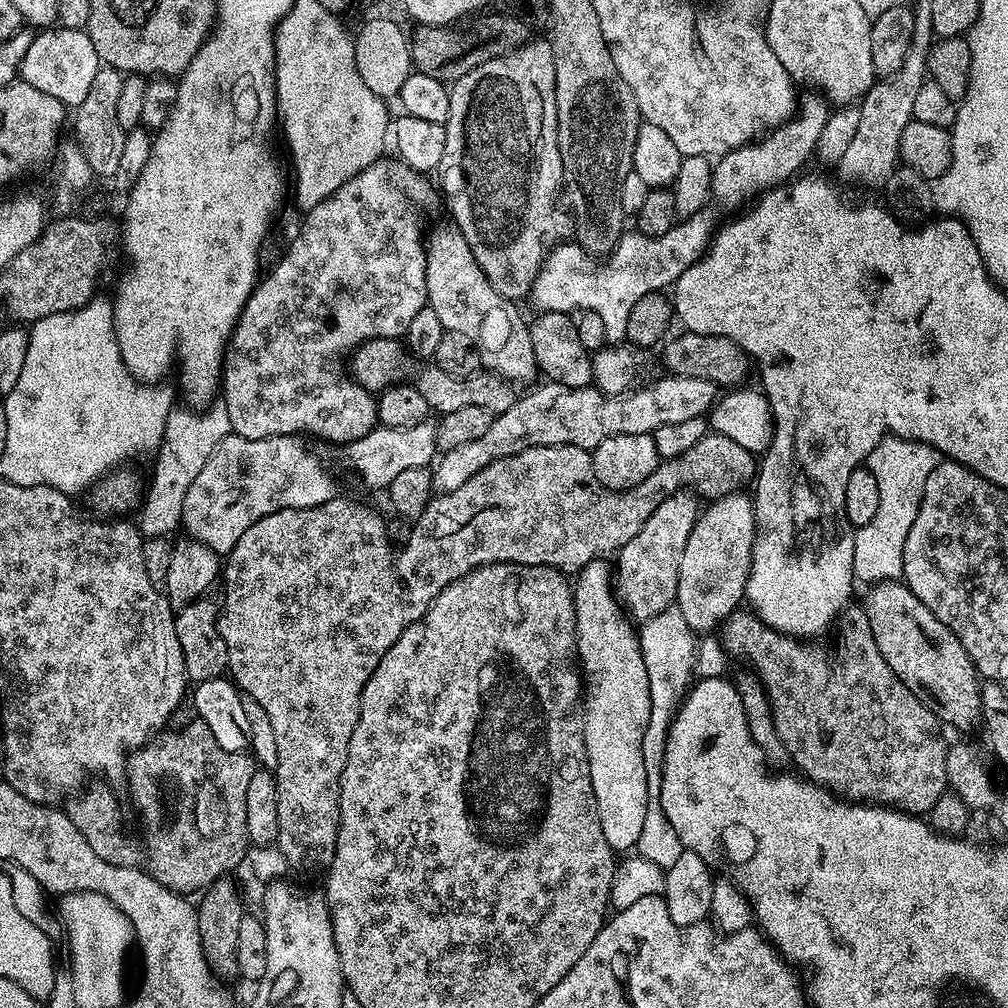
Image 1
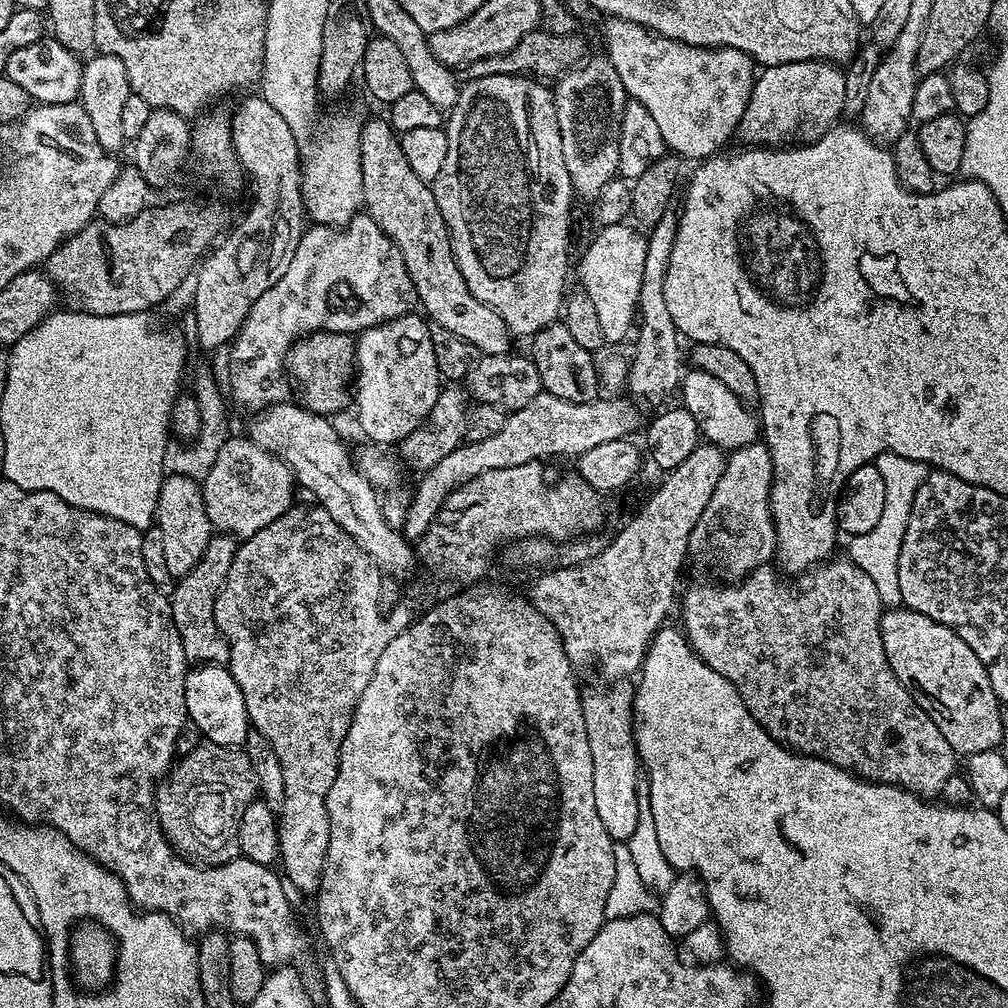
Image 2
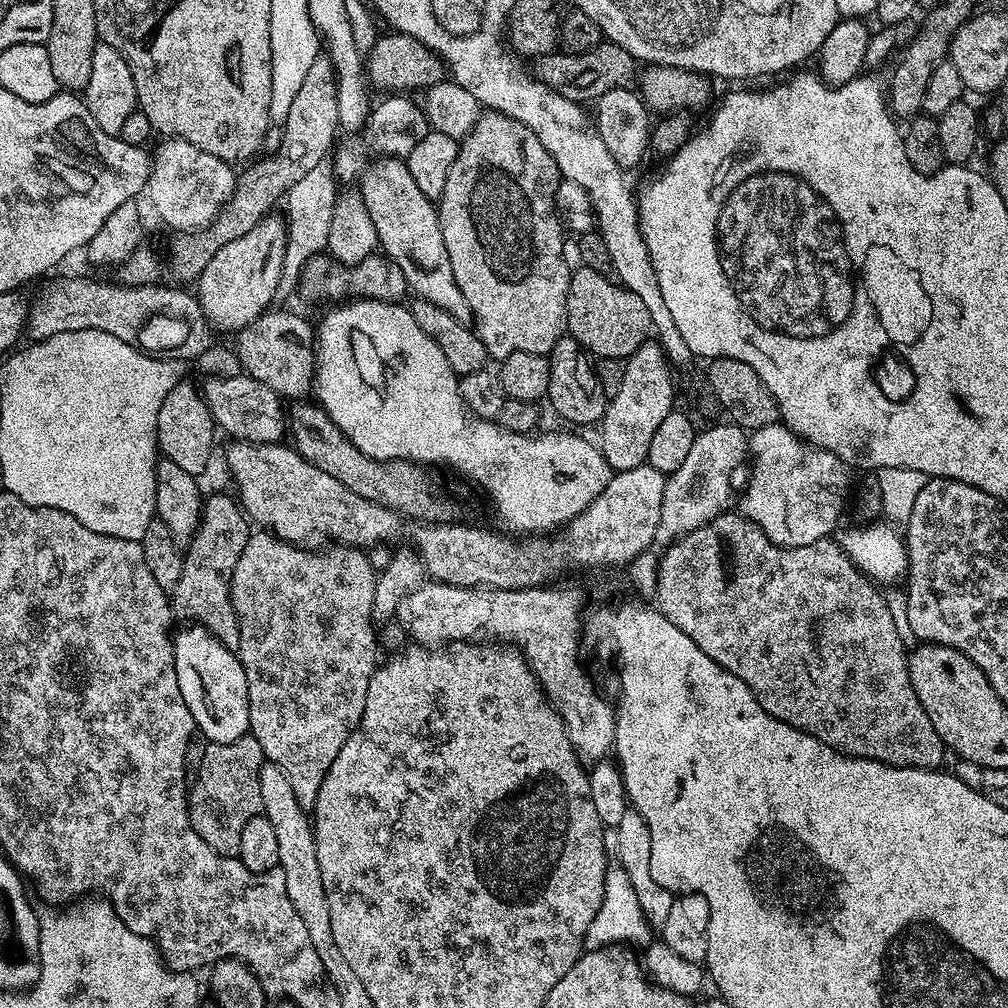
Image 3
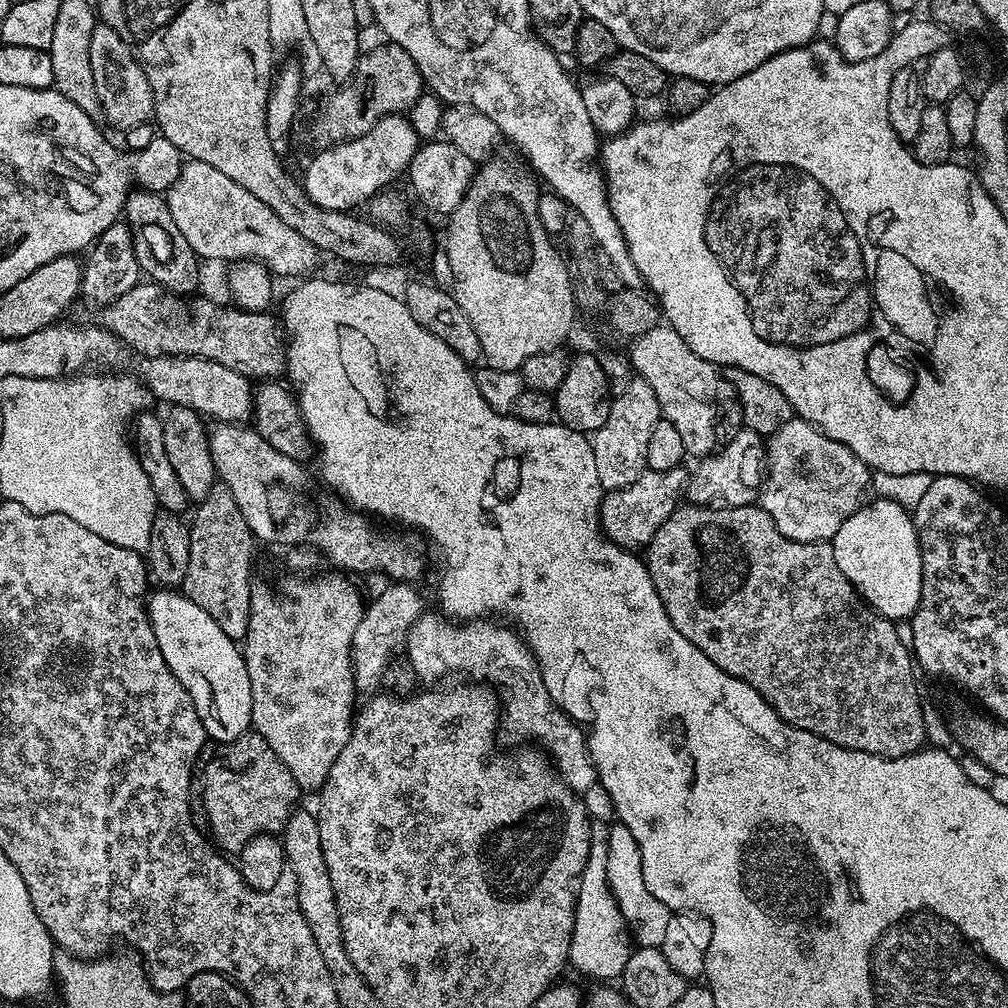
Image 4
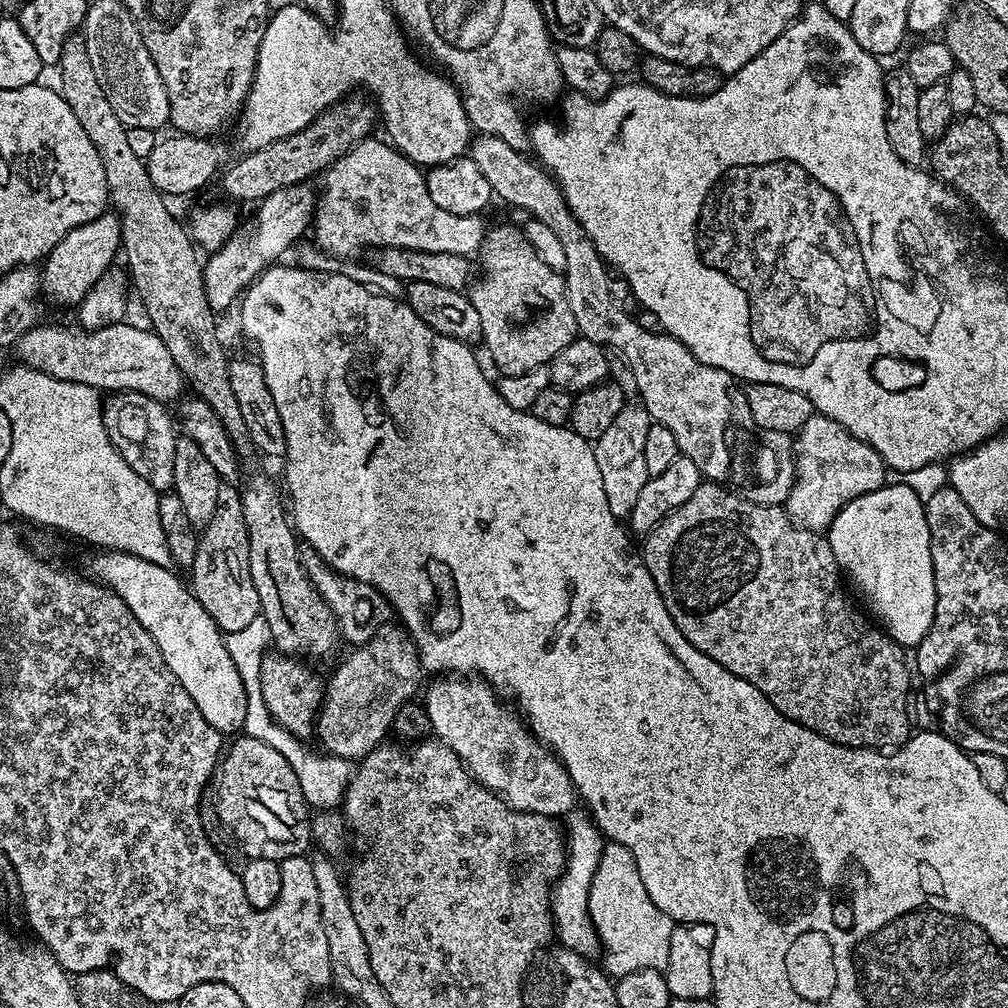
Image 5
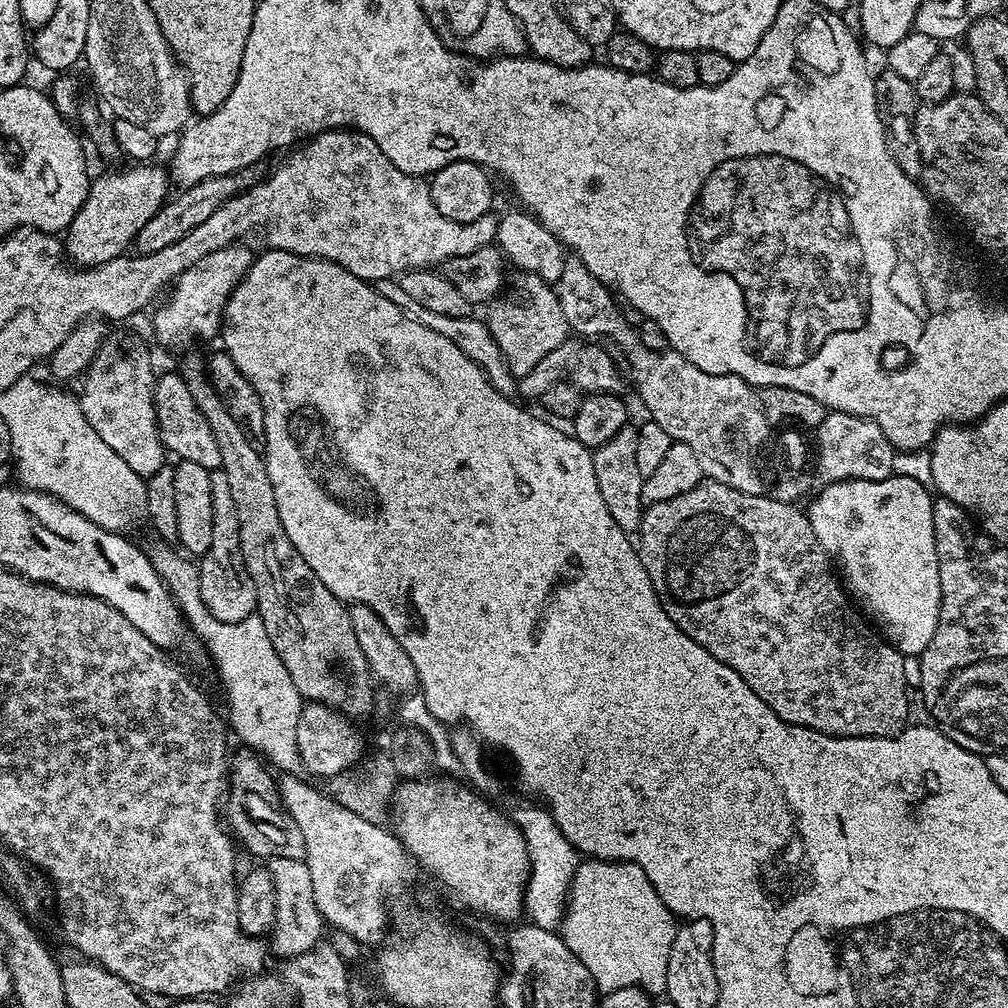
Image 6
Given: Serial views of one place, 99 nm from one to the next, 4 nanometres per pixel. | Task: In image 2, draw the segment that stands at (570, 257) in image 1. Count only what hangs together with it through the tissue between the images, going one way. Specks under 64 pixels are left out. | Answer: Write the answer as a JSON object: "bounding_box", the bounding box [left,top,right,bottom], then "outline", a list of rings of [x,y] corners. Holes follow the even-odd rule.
{"bounding_box":[580,223,647,346],"outline":[[[627,223],[606,225],[599,229],[596,241],[584,252],[580,260],[580,284],[582,292],[593,302],[597,310],[598,322],[601,324],[603,339],[609,345],[620,346],[634,328],[634,321],[638,316],[639,287],[642,286],[642,272],[647,254],[647,239],[635,227],[627,228]]]}

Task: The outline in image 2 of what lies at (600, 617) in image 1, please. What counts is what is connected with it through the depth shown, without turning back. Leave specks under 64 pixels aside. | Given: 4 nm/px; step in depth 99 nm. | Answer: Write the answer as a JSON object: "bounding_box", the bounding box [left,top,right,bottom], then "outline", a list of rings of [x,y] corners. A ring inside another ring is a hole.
{"bounding_box":[583,688,642,842],"outline":[[[612,688],[609,692],[596,692],[583,701],[586,718],[586,734],[590,738],[590,758],[594,758],[594,803],[598,805],[598,818],[602,818],[602,826],[606,826],[606,834],[614,842],[627,842],[630,834],[638,827],[638,810],[642,796],[636,793],[636,787],[642,784],[642,765],[636,755],[636,734],[632,722],[633,689]]]}

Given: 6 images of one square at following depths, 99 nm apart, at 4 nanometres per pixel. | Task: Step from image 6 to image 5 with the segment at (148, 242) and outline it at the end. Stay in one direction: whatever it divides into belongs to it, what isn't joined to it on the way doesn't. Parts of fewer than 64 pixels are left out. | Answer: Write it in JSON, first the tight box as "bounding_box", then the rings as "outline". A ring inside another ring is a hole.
{"bounding_box":[222,98,373,202],"outline":[[[345,98],[339,104],[332,105],[311,120],[300,132],[290,134],[256,152],[241,155],[241,160],[229,168],[227,165],[222,172],[224,192],[229,196],[227,199],[232,202],[259,202],[280,187],[294,187],[295,184],[305,183],[310,178],[307,176],[319,177],[338,157],[348,152],[349,148],[369,139],[373,135],[372,112],[364,108],[362,101],[352,99]]]}

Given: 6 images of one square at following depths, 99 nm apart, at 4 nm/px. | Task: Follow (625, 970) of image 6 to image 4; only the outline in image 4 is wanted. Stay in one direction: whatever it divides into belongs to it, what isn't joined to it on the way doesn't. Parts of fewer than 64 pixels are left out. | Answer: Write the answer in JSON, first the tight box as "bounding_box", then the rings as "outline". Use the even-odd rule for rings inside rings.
{"bounding_box":[603,822,673,948],"outline":[[[616,822],[610,827],[606,843],[608,856],[603,861],[603,875],[607,890],[616,899],[635,943],[641,948],[659,948],[662,938],[666,938],[666,922],[670,922],[673,913],[650,894],[646,878],[642,878],[642,854],[634,834],[630,834],[625,824]]]}

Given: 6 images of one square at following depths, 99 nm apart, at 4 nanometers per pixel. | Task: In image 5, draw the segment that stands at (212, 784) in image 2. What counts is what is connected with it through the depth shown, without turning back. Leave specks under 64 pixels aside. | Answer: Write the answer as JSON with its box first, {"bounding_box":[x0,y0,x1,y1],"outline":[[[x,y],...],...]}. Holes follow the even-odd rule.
{"bounding_box":[214,735,313,860],"outline":[[[237,735],[232,745],[227,745],[226,751],[218,761],[214,773],[214,788],[216,784],[216,812],[220,820],[232,831],[234,839],[240,843],[248,860],[270,858],[271,860],[292,860],[295,856],[305,855],[308,844],[313,843],[310,809],[304,803],[302,786],[294,774],[294,770],[274,746],[266,746],[253,736]]]}

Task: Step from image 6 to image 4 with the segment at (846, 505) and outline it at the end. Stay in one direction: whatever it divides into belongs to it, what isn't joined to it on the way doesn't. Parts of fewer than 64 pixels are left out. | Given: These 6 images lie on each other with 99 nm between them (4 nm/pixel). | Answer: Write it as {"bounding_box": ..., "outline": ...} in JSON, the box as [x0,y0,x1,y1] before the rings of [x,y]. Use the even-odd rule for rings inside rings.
{"bounding_box":[830,499,922,622],"outline":[[[873,499],[873,504],[865,503],[857,508],[856,512],[850,518],[846,518],[846,522],[842,522],[842,526],[838,526],[838,534],[833,536],[830,543],[834,550],[834,562],[838,562],[838,570],[842,570],[842,574],[846,574],[846,578],[854,585],[856,591],[867,603],[871,604],[881,616],[886,617],[893,622],[907,621],[916,613],[916,607],[920,601],[922,594],[922,554],[920,553],[920,543],[918,542],[918,534],[916,533],[916,525],[913,517],[910,515],[909,509],[902,507],[900,504],[894,503],[893,500]]]}

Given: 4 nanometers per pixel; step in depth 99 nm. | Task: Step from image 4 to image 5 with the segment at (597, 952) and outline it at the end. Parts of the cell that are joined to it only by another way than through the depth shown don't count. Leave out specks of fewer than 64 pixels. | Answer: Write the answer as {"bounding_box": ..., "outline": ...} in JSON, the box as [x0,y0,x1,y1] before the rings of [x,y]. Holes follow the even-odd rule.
{"bounding_box":[550,808,606,956],"outline":[[[575,808],[564,817],[566,824],[566,857],[564,872],[560,879],[553,885],[553,892],[550,897],[554,932],[557,941],[566,947],[583,956],[599,951],[599,940],[588,916],[588,894],[589,882],[600,862],[601,854],[606,847],[606,840],[603,833],[596,827],[590,811],[586,808]]]}

